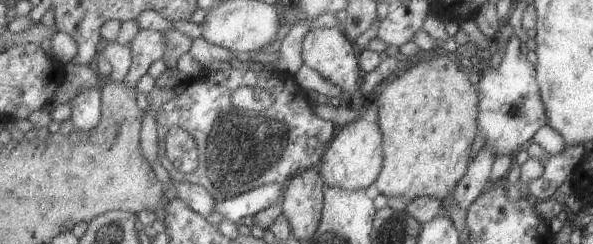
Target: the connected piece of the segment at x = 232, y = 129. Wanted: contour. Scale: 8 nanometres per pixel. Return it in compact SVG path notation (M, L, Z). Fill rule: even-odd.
M224 69L211 71L205 78L194 78L188 83L188 89L178 97L164 103L157 112L159 131L159 161L170 174L170 180L188 181L206 187L217 201L225 201L243 195L248 191L263 187L270 183L280 183L284 186L304 170L319 167L326 151L334 140L336 123L318 117L314 107L310 105L307 91L297 83L294 75L279 70L263 69ZM242 87L260 87L274 95L274 105L264 111L247 110L245 107L234 106L234 93ZM174 125L184 127L198 143L200 149L200 167L194 173L186 174L180 171L168 158L166 137Z

